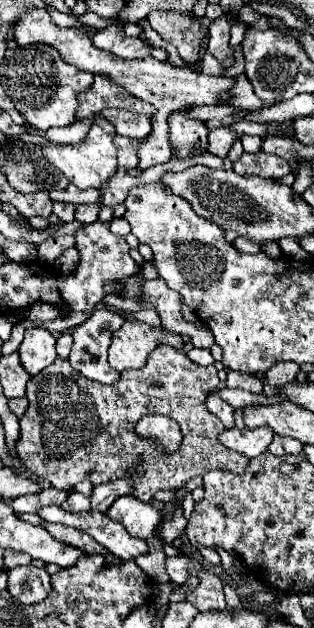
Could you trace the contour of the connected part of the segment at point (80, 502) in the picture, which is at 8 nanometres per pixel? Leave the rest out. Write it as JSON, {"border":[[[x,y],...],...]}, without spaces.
{"border":[[[70,493],[68,499],[60,505],[64,511],[70,511],[70,513],[82,513],[82,511],[88,511],[90,509],[90,499],[80,495],[80,493]]]}

